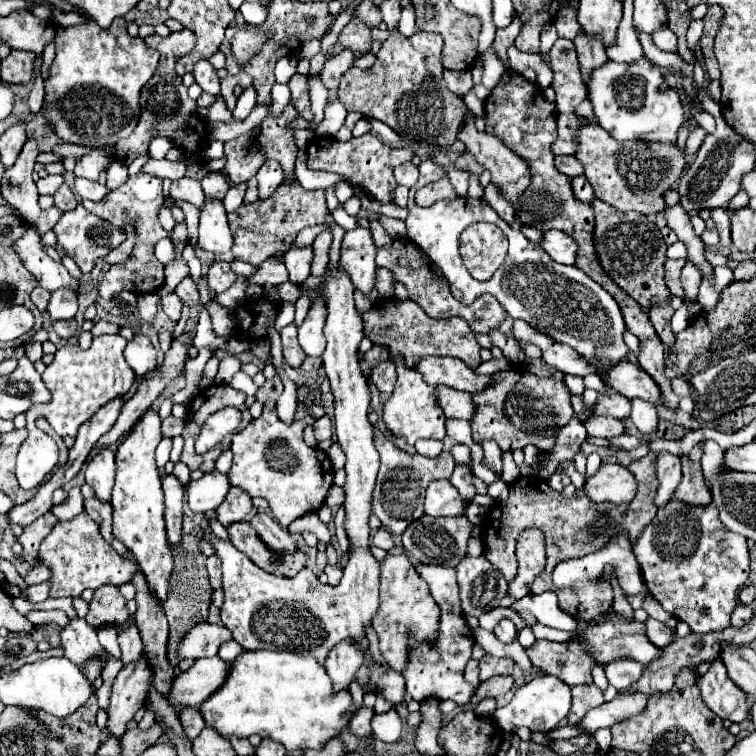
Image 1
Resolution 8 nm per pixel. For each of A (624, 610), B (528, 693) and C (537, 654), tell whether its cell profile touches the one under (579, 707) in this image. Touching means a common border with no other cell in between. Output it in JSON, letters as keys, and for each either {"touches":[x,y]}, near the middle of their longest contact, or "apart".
{"A":"apart","B":{"touches":[571,701]},"C":{"touches":[581,685]}}

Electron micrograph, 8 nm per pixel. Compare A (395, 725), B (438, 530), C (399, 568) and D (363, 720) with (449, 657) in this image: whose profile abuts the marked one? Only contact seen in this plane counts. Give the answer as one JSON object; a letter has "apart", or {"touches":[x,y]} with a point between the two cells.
{"A":"apart","B":{"touches":[435,564]},"C":{"touches":[438,619]},"D":"apart"}

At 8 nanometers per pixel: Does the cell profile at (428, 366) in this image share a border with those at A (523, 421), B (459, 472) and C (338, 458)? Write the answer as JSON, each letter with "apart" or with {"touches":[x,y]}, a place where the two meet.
{"A":{"touches":[484,387]},"B":"apart","C":"apart"}

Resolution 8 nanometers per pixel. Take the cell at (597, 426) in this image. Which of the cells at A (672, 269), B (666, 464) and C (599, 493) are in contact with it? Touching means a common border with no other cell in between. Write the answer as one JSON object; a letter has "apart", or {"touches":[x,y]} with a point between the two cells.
{"A":"apart","B":"apart","C":"apart"}

